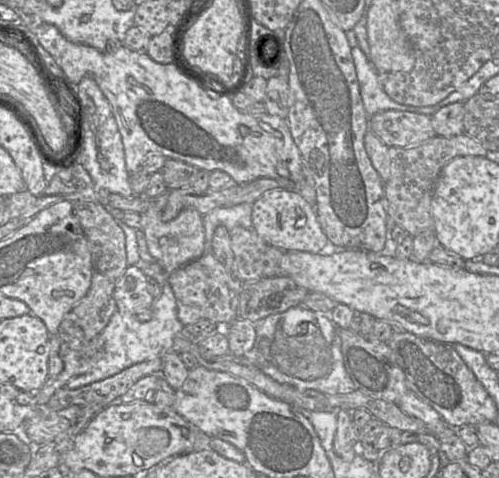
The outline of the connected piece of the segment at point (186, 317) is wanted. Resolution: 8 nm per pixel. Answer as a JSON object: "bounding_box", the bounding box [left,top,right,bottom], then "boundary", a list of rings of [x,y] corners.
{"bounding_box":[168,251,241,325],"boundary":[[[206,251],[198,259],[169,273],[168,282],[174,292],[178,318],[183,325],[192,324],[201,319],[228,323],[241,319],[233,309],[231,276],[210,251]]]}

